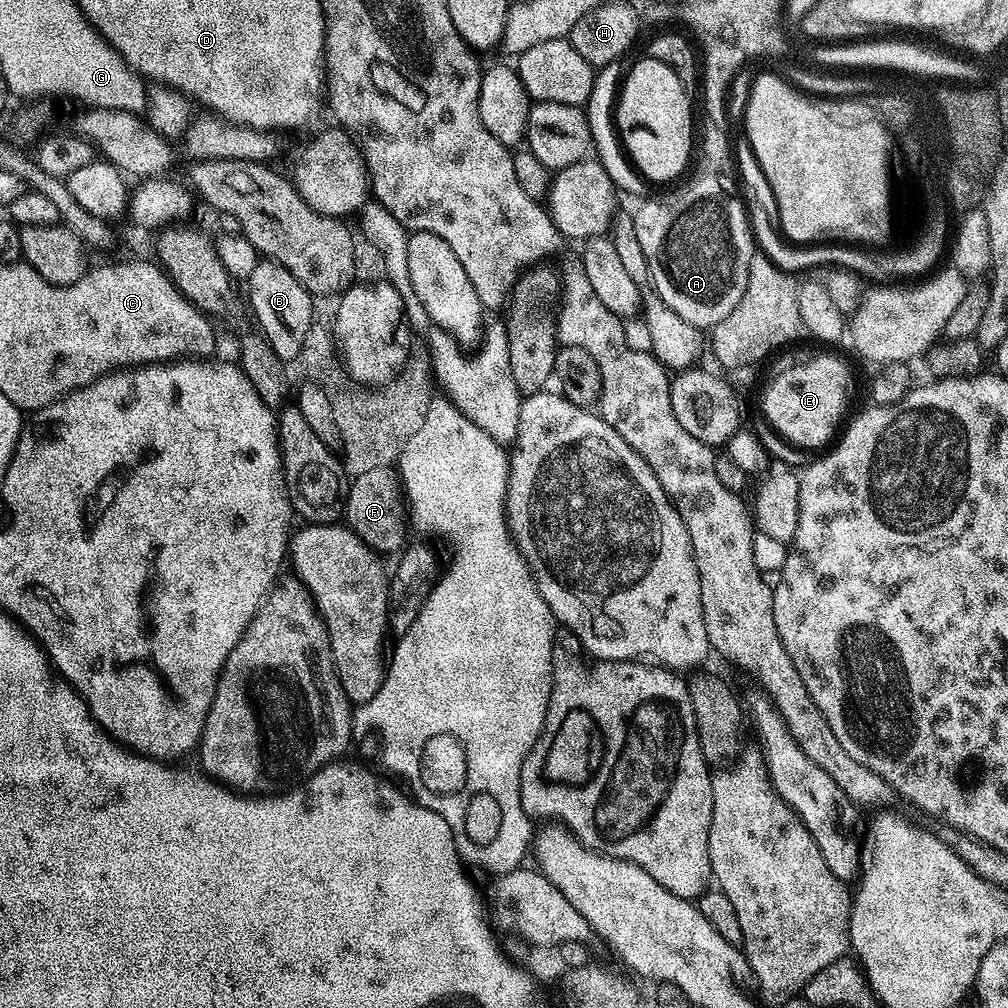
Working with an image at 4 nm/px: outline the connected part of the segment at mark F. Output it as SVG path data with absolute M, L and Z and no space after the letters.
M390 466L366 470L349 481L347 498L342 507L345 525L378 554L397 553L405 545L404 534L408 531L406 508L399 486L397 471Z

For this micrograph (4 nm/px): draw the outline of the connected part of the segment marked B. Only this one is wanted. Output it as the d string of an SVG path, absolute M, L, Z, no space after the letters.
M267 258L254 266L254 274L250 274L246 288L252 312L260 323L259 331L270 342L274 354L285 362L299 361L302 342L306 342L306 330L310 330L312 321L312 293L305 290L286 266Z

